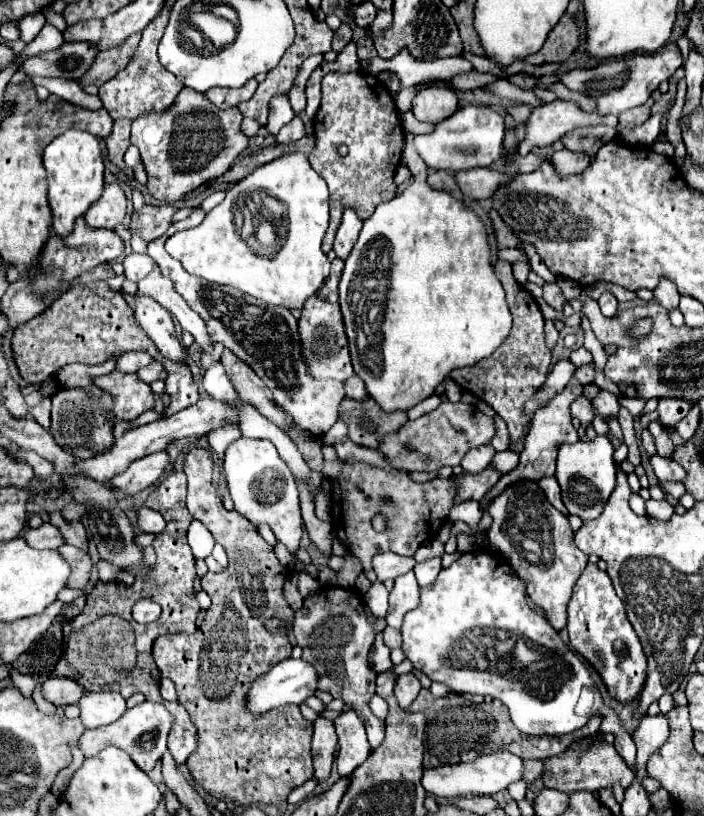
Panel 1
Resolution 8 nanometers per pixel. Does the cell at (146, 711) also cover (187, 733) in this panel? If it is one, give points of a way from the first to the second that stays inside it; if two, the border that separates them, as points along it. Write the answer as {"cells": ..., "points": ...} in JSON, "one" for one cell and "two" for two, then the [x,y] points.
{"cells":"two","points":[[166,703],[174,716],[172,731],[169,732],[167,740],[168,751]]}

